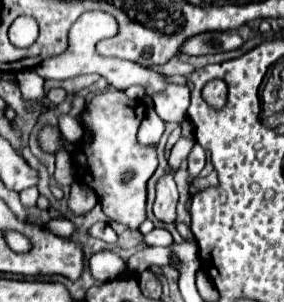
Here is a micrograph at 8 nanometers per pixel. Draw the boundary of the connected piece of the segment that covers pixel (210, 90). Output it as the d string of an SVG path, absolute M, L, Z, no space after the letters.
M220 79L208 82L203 90L202 97L205 101L210 101L212 107L222 107L226 103L226 85Z

